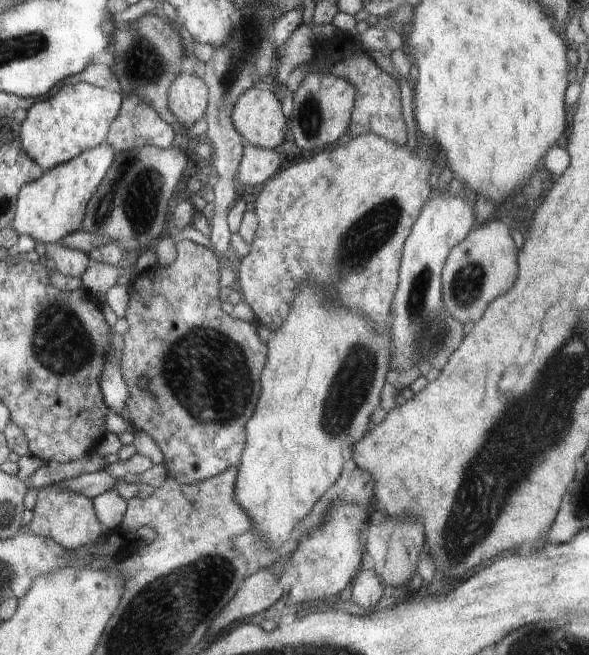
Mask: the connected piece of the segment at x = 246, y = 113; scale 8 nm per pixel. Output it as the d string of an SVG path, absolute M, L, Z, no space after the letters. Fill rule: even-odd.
M252 87L241 94L231 114L235 129L249 145L272 149L284 142L289 122L272 90Z

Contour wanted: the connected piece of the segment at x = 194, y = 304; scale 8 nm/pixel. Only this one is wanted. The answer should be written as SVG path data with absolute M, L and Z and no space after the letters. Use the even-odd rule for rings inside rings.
M185 236L175 247L177 256L171 264L143 272L130 287L125 312L128 332L123 335L125 347L120 365L129 390L127 406L131 424L156 442L164 455L167 476L180 485L192 485L219 475L227 468L240 466L246 444L246 422L260 396L258 378L266 366L267 344L260 341L256 324L232 318L222 309L218 295L222 265L215 252ZM139 379L149 382L148 391L139 387Z

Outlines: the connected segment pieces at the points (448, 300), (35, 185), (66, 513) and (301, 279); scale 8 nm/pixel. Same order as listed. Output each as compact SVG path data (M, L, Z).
M498 216L496 220L476 225L468 236L450 251L441 274L443 306L458 322L476 324L487 306L515 285L519 272L519 249L514 245L509 228L509 221L506 222Z
M108 144L85 150L72 160L45 171L42 178L24 186L19 193L17 212L12 227L20 234L30 236L35 242L44 242L47 247L61 242L69 234L82 230L82 221L90 197L96 192L115 154Z
M56 483L39 489L36 506L32 511L34 518L28 525L28 531L54 539L54 542L62 545L66 550L74 550L90 542L96 543L103 532L106 532L106 528L98 520L91 498L66 491Z
M368 133L350 139L344 146L334 146L326 148L326 150L313 152L310 160L298 162L286 168L286 170L282 170L280 174L275 174L270 180L265 182L260 188L260 196L258 196L255 202L254 212L257 214L258 228L250 246L250 252L246 258L241 260L238 270L242 300L250 306L258 323L264 324L271 331L279 329L284 320L286 320L286 316L290 314L295 295L297 294L297 287L299 285L310 285L316 291L320 290L319 294L322 294L320 298L324 298L324 304L334 304L334 306L340 306L340 308L347 309L352 313L361 313L378 329L382 331L387 330L387 327L392 322L391 302L397 291L403 244L410 236L410 231L416 219L420 216L423 206L431 197L433 180L430 175L434 166L432 165L432 160L425 159L423 155L424 153L422 152L418 155L412 154L407 144L401 147L378 135Z

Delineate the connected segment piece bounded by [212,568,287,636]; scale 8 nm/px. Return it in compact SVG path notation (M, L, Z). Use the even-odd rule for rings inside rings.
M258 569L256 574L248 577L242 588L237 592L236 598L231 598L228 604L212 622L214 636L226 626L246 620L250 616L258 616L270 608L287 590L283 590L283 579L274 576L268 569Z

